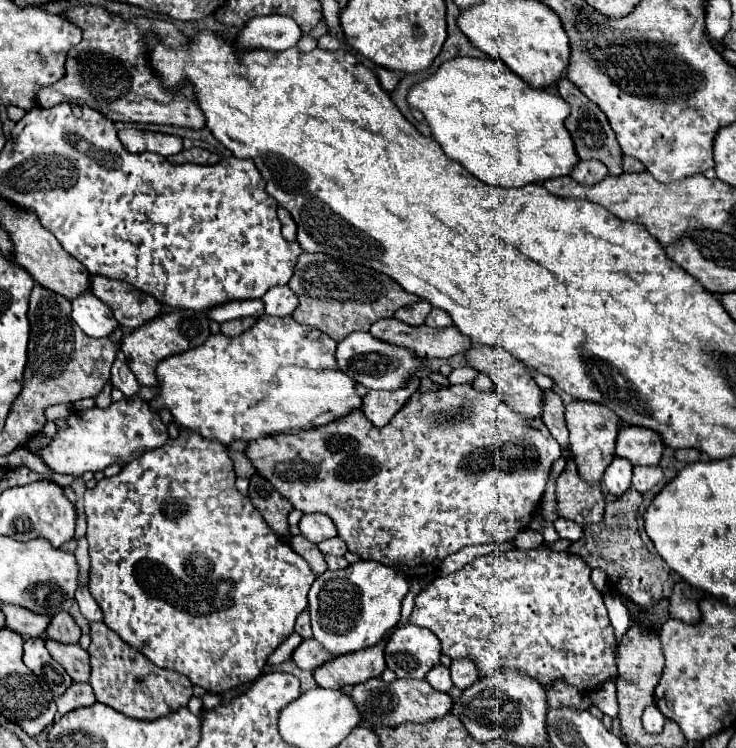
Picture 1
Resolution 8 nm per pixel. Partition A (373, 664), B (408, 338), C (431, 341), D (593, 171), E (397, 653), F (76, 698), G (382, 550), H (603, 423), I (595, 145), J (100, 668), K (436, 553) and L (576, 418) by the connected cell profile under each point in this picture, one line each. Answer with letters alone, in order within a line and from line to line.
A
B C
D
E
F
G K
H L
I
J

